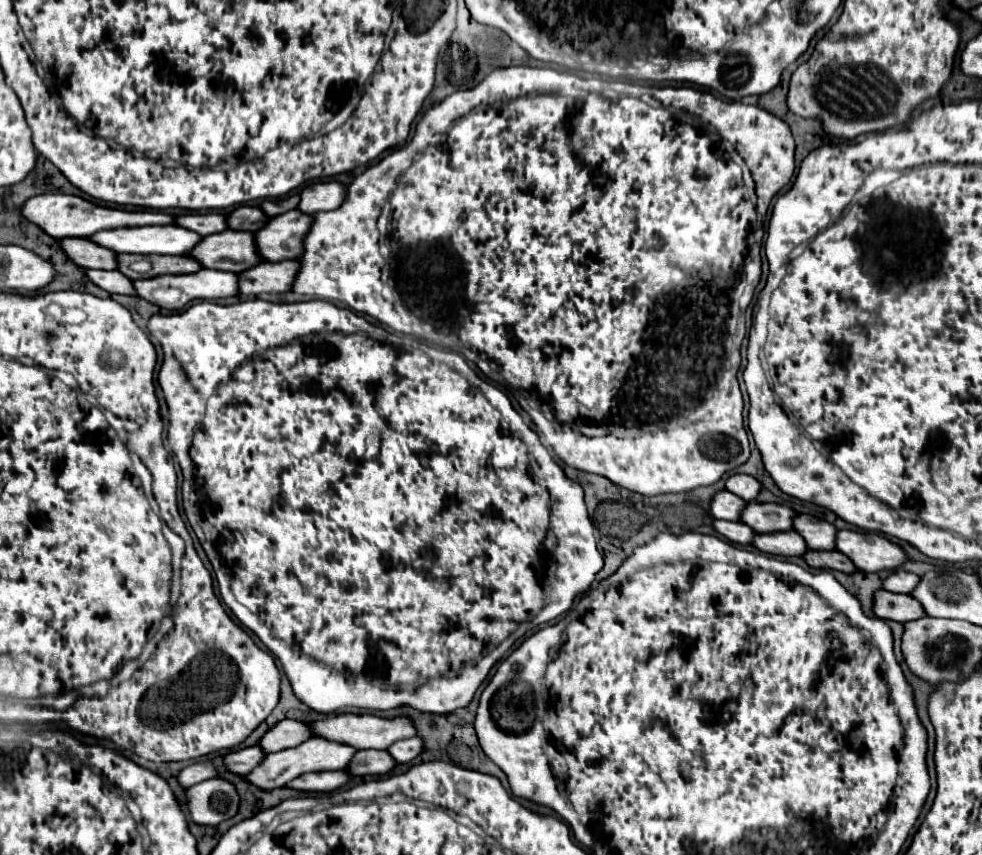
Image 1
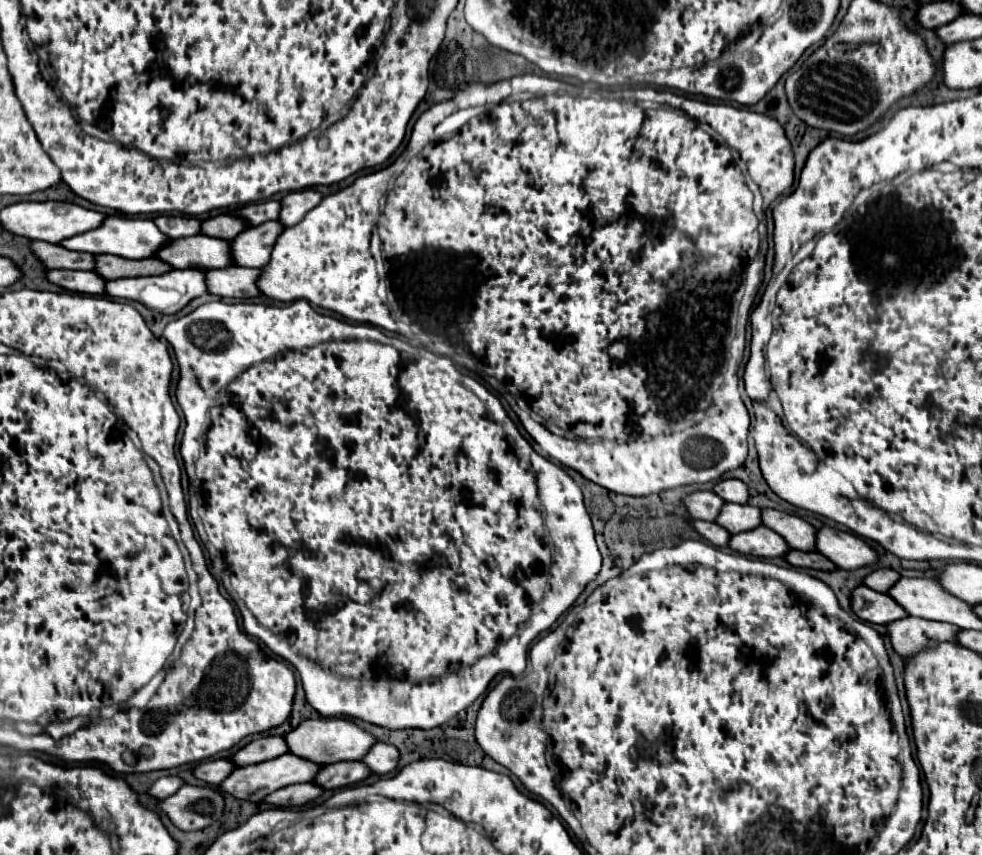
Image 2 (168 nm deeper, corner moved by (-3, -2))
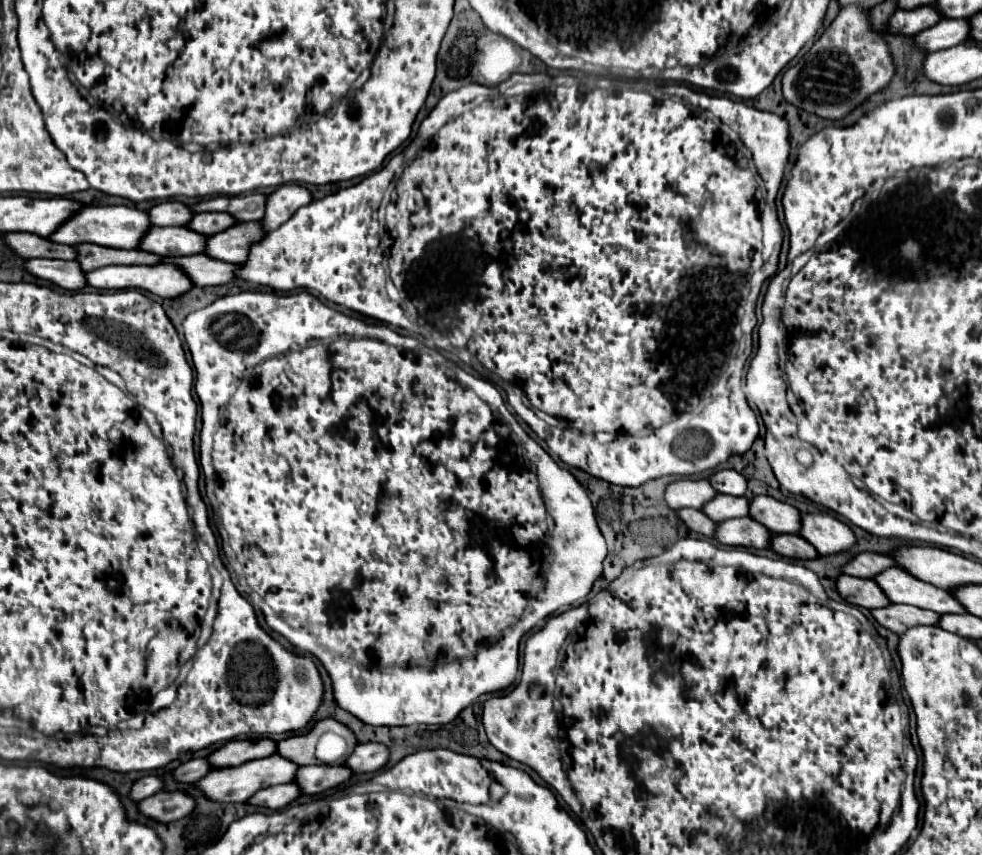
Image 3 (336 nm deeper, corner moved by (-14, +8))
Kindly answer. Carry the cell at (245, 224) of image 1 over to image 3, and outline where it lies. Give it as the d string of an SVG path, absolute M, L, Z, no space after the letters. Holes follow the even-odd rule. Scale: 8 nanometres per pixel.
M197 213L185 227L201 235L215 235L231 225L235 225L235 219L231 219L231 215L227 213Z

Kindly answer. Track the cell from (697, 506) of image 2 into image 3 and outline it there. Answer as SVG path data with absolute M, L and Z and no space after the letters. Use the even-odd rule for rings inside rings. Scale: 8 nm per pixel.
M679 479L665 487L665 505L669 509L693 507L701 509L703 503L715 497L715 489L705 479Z

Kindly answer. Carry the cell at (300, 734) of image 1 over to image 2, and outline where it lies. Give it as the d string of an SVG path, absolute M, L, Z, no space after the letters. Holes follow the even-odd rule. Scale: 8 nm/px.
M266 735L260 739L254 739L244 749L240 749L236 755L232 755L232 761L236 761L238 767L244 765L256 765L262 761L276 759L288 751L288 743L282 735Z

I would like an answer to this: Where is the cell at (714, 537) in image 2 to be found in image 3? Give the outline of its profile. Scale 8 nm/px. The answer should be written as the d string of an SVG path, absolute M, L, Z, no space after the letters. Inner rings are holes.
M677 509L675 511L679 521L683 521L687 525L687 529L701 533L705 537L711 537L715 533L715 523L711 519L707 519L707 515L703 515L699 509Z

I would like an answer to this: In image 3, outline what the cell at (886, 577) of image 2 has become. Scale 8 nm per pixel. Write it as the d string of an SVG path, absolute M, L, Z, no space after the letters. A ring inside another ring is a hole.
M859 553L851 561L847 561L841 567L841 571L845 575L861 575L861 577L871 579L875 573L879 573L883 569L889 569L893 565L895 565L895 561L889 559L887 555L881 555L881 553ZM851 571L873 571L873 573L851 573Z

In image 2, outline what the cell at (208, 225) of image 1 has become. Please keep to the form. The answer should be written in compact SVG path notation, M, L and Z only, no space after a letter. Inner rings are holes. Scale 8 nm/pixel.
M158 215L156 225L162 233L168 233L168 237L180 239L180 237L192 237L200 235L200 219L196 217L182 217L182 215Z

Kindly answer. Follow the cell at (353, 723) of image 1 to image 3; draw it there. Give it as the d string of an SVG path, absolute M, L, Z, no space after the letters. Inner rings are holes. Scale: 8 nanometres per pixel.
M325 719L325 721L317 721L315 727L305 733L305 735L295 735L295 737L287 737L283 741L277 743L277 755L289 759L291 763L303 767L303 765L315 765L319 763L315 759L315 745L319 741L319 737L325 731L333 731L337 735L341 735L347 741L347 755L351 755L351 751L355 749L357 741L355 735L341 723L337 723L335 719Z

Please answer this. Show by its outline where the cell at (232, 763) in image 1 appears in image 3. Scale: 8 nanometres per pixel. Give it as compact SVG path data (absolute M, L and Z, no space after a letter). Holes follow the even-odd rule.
M191 759L183 765L179 765L175 771L173 771L173 779L177 783L195 783L199 781L203 775L207 775L211 771L209 763L205 759Z

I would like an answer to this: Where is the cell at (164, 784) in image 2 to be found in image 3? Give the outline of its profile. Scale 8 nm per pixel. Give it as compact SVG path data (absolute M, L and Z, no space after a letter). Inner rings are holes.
M145 775L141 779L137 779L129 791L129 799L131 801L141 801L149 795L155 795L157 791L163 789L163 779L155 777L155 775Z

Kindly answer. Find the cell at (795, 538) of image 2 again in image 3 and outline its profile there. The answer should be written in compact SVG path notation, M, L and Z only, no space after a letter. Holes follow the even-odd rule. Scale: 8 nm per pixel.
M759 495L749 501L749 517L769 533L799 533L799 511L769 495Z

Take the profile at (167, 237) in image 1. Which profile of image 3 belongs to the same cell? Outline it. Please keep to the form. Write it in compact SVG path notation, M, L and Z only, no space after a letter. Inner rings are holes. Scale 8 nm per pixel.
M83 205L75 215L71 215L65 223L57 227L47 239L53 243L63 243L63 245L75 245L75 243L95 243L103 247L137 247L139 239L147 233L151 227L147 213L139 211L135 207L123 207L123 205Z

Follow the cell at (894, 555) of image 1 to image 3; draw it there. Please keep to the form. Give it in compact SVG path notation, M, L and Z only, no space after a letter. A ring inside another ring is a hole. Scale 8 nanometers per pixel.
M803 513L799 535L809 541L819 555L833 555L855 545L855 535L849 525L827 513Z

